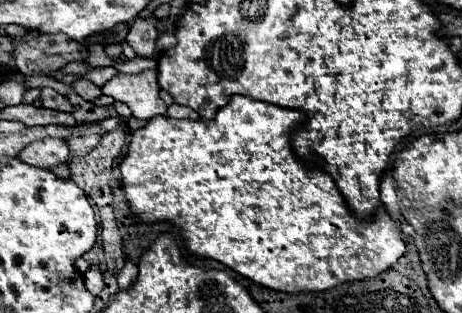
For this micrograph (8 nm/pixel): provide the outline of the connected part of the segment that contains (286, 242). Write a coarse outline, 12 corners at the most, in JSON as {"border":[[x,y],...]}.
{"border":[[232,96],[154,116],[130,214],[286,294],[404,254],[294,154],[304,116]]}

